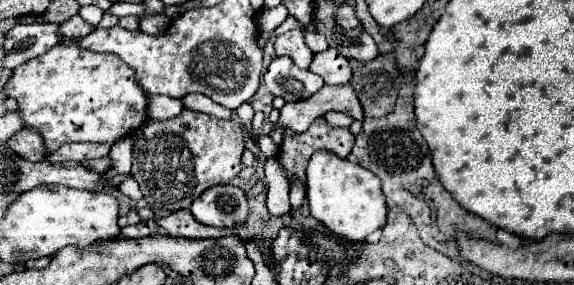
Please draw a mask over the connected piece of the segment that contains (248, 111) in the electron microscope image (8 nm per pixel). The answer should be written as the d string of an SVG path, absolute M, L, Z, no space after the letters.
M242 105L240 109L236 109L236 115L242 119L242 125L246 127L247 132L250 136L252 136L252 115L254 115L254 109L252 109L252 105Z

